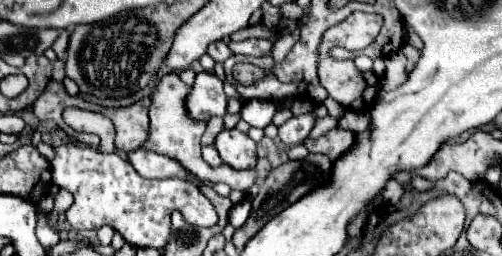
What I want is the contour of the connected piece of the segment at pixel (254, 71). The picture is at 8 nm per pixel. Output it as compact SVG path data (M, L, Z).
M250 63L237 64L233 69L234 78L243 85L254 84L264 77L264 70Z

